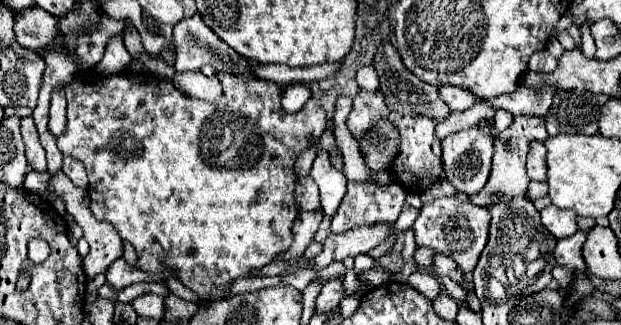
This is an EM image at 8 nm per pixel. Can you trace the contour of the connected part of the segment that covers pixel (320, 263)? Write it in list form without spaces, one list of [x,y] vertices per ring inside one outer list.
[[[376,224],[376,226],[360,226],[354,230],[348,230],[346,234],[330,234],[322,250],[312,258],[312,268],[322,270],[332,262],[344,262],[348,256],[366,254],[370,248],[378,246],[388,238],[392,230],[392,224]]]

